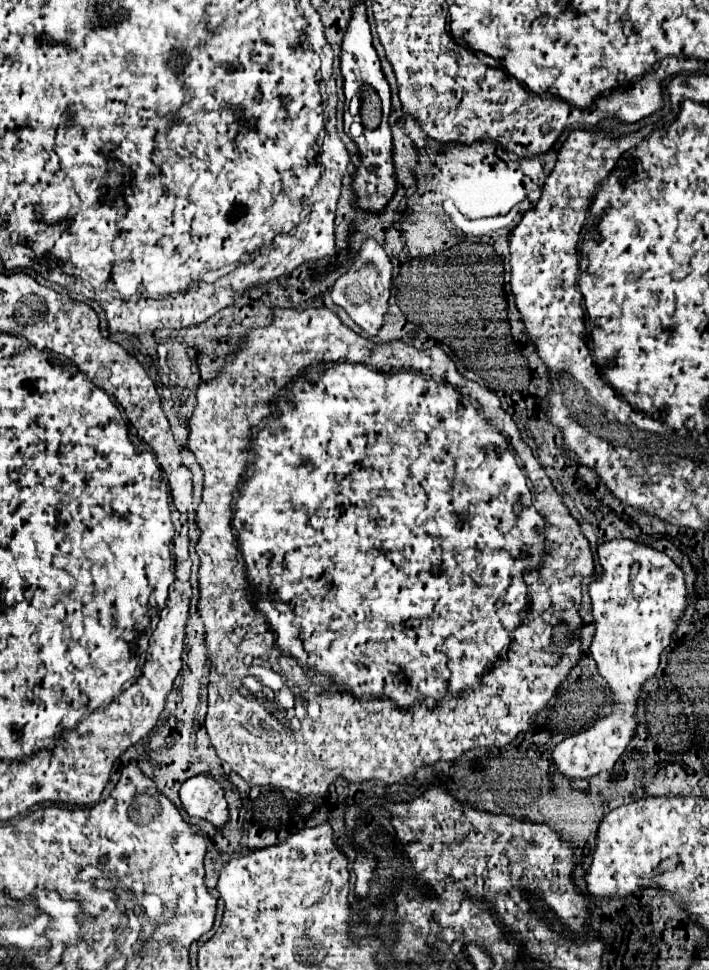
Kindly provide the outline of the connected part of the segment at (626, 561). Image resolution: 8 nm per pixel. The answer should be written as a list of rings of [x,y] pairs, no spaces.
[[[621,538],[621,540],[609,540],[609,542],[601,544],[597,554],[599,554],[599,562],[601,562],[605,574],[601,580],[595,580],[589,584],[593,620],[597,626],[589,652],[599,666],[599,674],[609,682],[609,686],[613,690],[614,709],[609,716],[598,719],[585,732],[573,734],[555,746],[553,764],[569,780],[585,780],[599,772],[613,770],[615,763],[625,752],[629,740],[633,738],[633,732],[639,723],[638,718],[635,718],[633,714],[635,714],[635,702],[637,702],[641,684],[657,672],[661,652],[671,644],[679,618],[685,614],[687,604],[689,604],[687,588],[685,588],[685,574],[665,552]]]

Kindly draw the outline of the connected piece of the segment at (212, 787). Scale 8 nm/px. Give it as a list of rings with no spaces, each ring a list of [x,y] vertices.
[[[197,774],[183,782],[181,804],[189,816],[209,820],[215,828],[221,828],[229,820],[223,788],[209,774]]]

